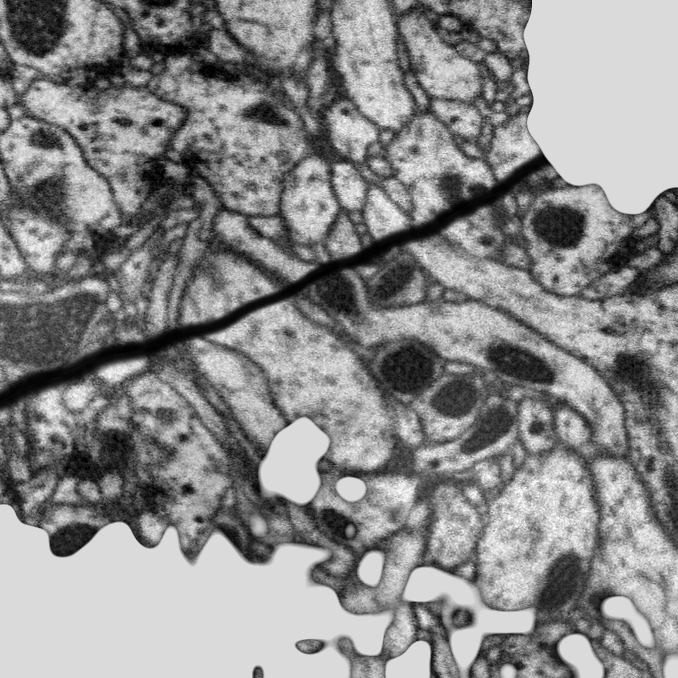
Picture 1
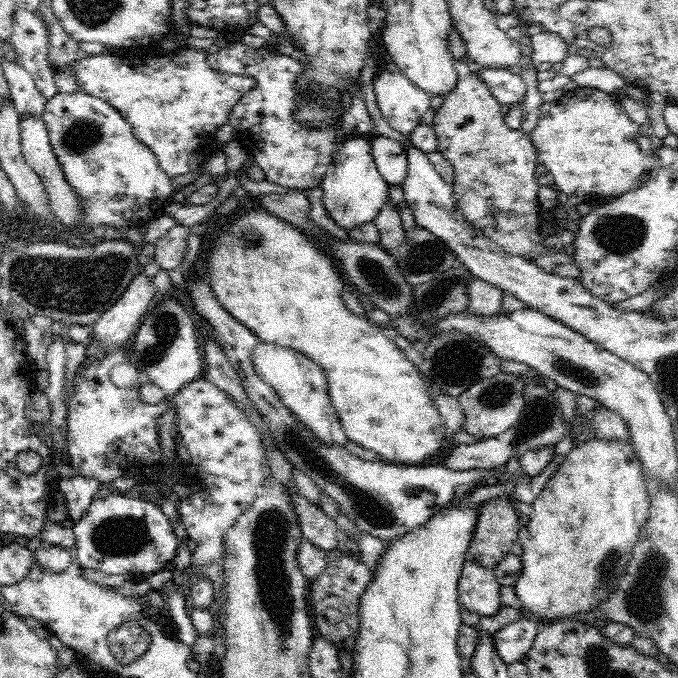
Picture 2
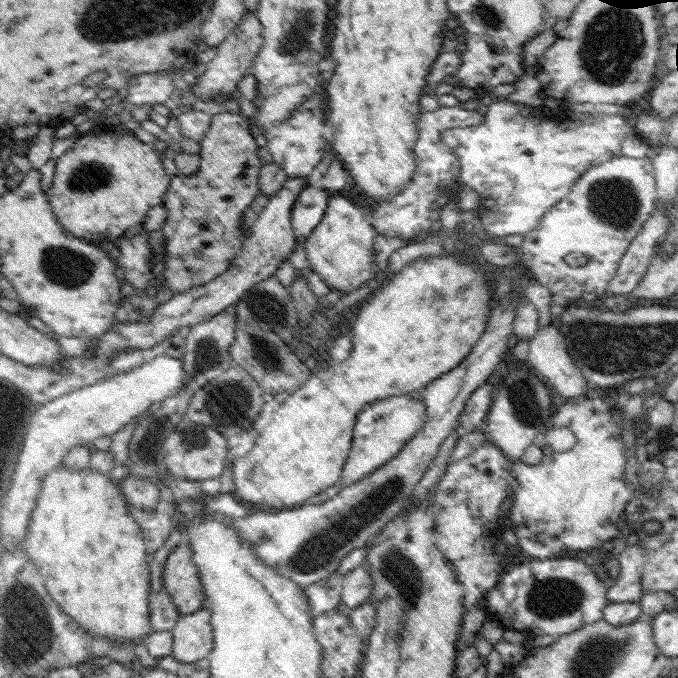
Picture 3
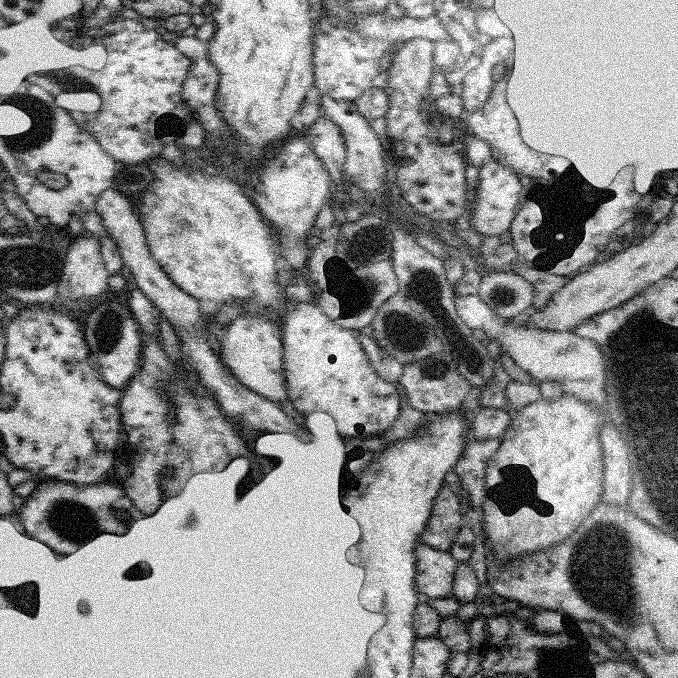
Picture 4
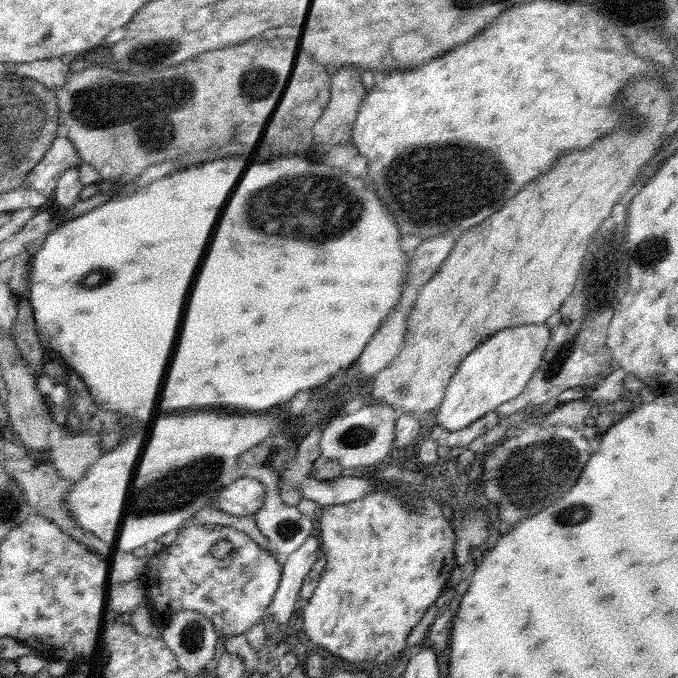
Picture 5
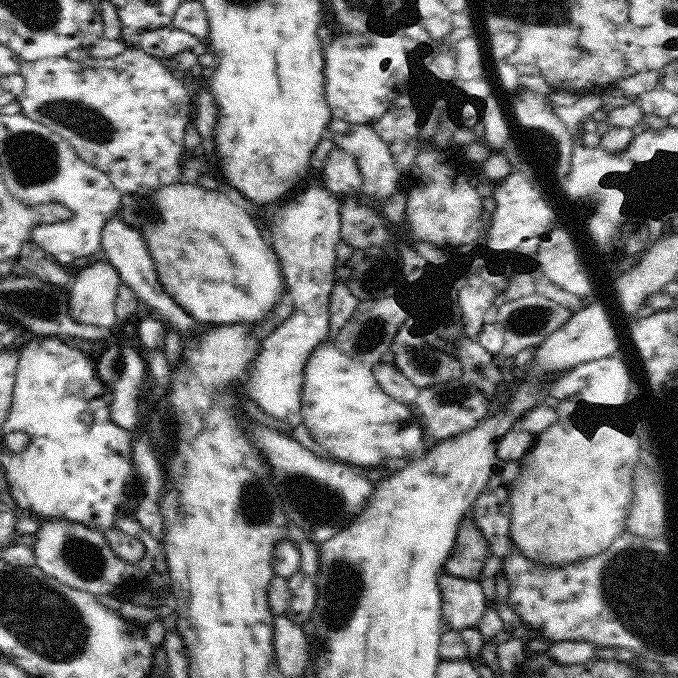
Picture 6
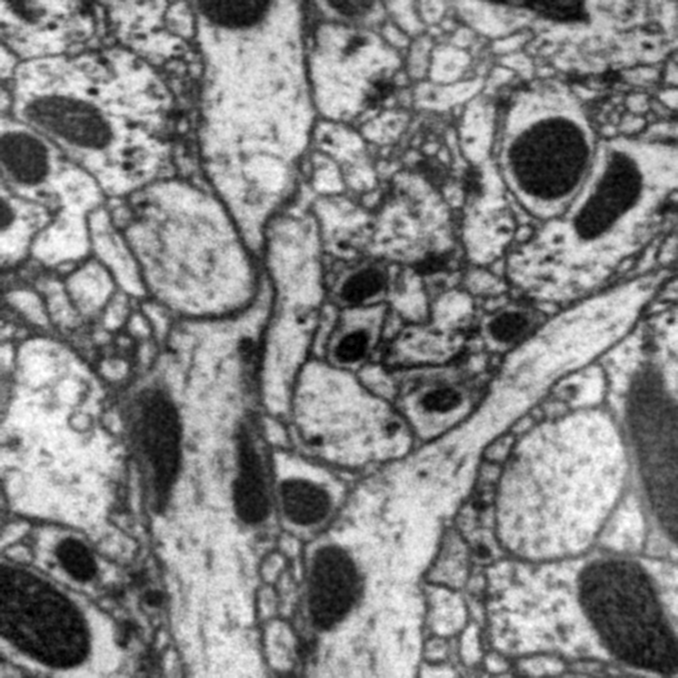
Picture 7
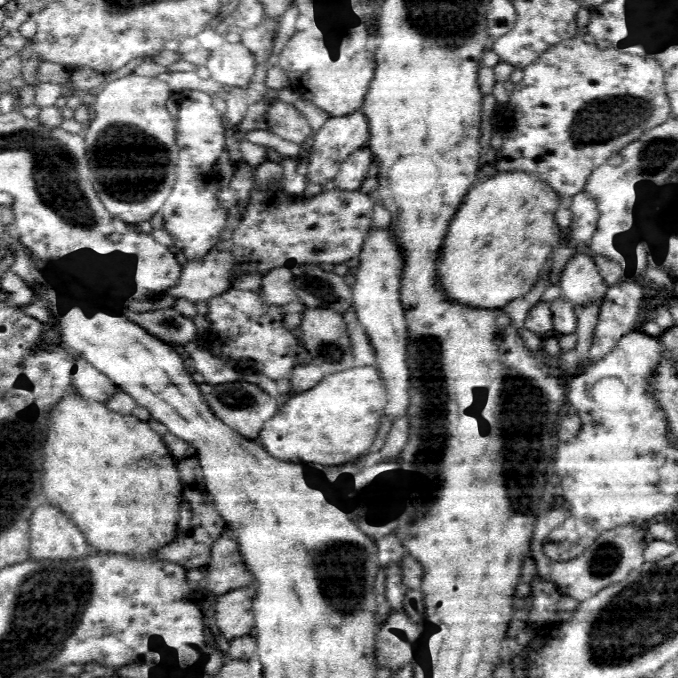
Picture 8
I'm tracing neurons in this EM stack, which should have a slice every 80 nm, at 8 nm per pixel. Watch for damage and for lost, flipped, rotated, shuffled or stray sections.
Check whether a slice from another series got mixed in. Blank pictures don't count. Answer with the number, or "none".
5

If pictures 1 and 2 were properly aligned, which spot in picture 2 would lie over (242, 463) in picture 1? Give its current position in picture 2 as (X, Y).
(289, 458)

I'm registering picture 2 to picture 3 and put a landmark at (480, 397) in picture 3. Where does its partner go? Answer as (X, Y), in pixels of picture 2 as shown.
(205, 340)

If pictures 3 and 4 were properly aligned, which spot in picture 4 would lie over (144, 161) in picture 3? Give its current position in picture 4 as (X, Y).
(496, 96)

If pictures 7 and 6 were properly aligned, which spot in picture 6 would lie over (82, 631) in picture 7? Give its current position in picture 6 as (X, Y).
(86, 630)

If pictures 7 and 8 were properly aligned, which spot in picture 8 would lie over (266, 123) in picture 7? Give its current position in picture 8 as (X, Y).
(411, 123)

